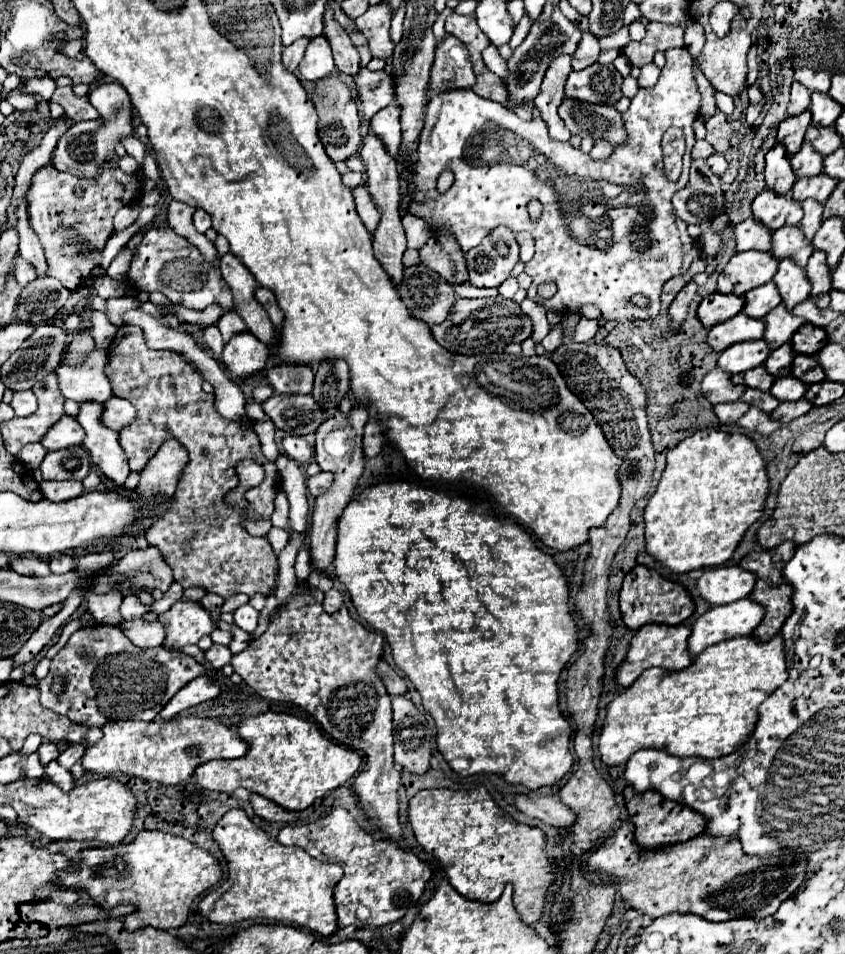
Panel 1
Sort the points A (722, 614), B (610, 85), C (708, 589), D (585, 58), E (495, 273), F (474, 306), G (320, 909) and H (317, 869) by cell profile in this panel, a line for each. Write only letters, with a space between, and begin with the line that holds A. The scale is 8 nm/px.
A
B
C
D
E
F
G H

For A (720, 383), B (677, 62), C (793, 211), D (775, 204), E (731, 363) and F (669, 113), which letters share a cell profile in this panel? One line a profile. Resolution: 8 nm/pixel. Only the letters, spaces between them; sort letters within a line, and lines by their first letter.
A
B F
C D
E

